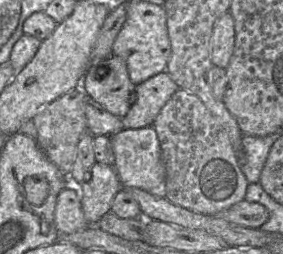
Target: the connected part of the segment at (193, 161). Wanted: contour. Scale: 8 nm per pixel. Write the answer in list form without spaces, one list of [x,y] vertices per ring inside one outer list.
[[[179,88],[153,123],[166,169],[166,198],[175,205],[218,215],[245,199],[248,181],[226,130],[196,95]]]

